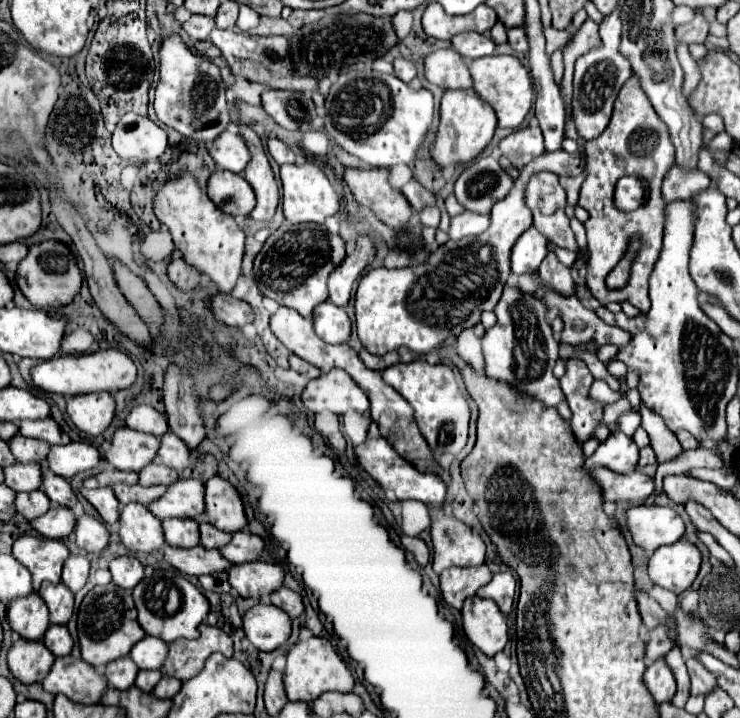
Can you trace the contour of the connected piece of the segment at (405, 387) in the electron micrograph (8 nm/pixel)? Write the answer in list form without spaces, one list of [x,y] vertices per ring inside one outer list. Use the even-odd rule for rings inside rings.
[[[414,360],[408,364],[400,362],[384,370],[382,378],[396,392],[400,392],[408,400],[408,404],[414,408],[414,418],[418,422],[418,428],[432,450],[444,450],[444,446],[452,446],[450,448],[452,452],[462,450],[468,438],[470,408],[464,396],[458,392],[458,384],[450,366],[440,362],[436,364],[436,368],[432,368],[426,360]]]

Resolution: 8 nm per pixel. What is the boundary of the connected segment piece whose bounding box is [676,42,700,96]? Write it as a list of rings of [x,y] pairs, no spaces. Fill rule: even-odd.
[[[680,42],[678,44],[678,60],[680,60],[680,64],[682,64],[682,68],[684,68],[684,94],[686,96],[690,96],[690,92],[698,86],[698,82],[700,82],[700,70],[698,70],[698,64],[694,62],[694,58],[690,56],[690,52],[688,52],[688,46],[684,44],[684,42]]]

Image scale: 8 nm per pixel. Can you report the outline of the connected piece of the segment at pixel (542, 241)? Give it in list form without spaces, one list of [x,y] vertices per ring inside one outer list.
[[[532,226],[514,244],[514,250],[512,250],[512,258],[514,258],[512,274],[520,276],[524,272],[538,270],[538,266],[544,260],[546,254],[548,254],[548,250],[546,250],[546,238]]]

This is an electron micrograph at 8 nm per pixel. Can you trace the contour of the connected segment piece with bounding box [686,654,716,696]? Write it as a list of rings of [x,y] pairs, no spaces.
[[[690,654],[690,656],[688,656],[686,666],[688,666],[688,670],[690,670],[692,694],[694,694],[694,696],[696,696],[696,694],[704,694],[704,696],[706,696],[706,694],[716,686],[714,676],[712,676],[712,674],[698,662],[696,654]]]

